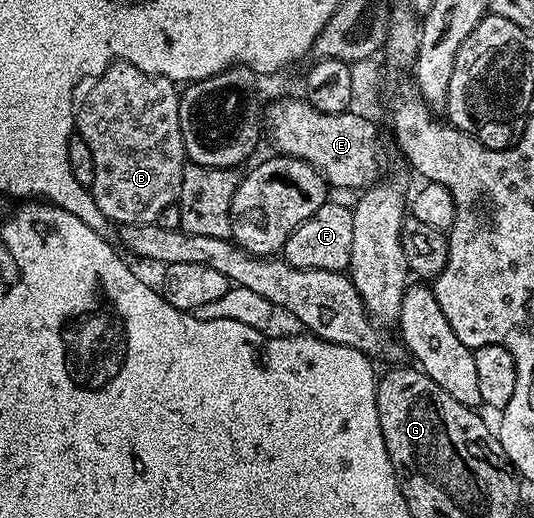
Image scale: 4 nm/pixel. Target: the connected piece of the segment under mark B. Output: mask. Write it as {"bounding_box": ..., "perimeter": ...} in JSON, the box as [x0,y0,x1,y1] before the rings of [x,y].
{"bounding_box":[75,60,187,226],"perimeter":[[[128,60],[114,62],[108,70],[92,81],[85,101],[75,108],[76,135],[87,142],[95,158],[95,178],[91,191],[99,210],[117,226],[126,224],[152,224],[166,206],[178,203],[187,163],[185,143],[181,133],[178,85],[165,76],[152,76]]]}

